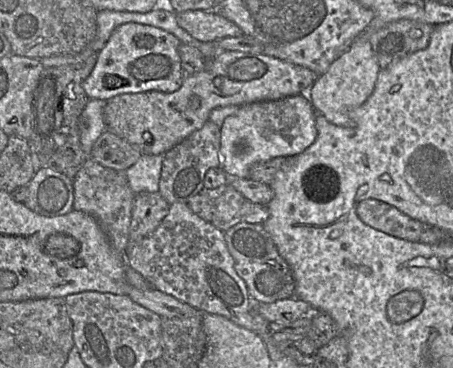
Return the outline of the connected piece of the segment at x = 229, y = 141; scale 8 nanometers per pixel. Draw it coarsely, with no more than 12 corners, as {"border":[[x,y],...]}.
{"border":[[306,94],[239,106],[220,128],[221,168],[302,153],[317,138]]}

